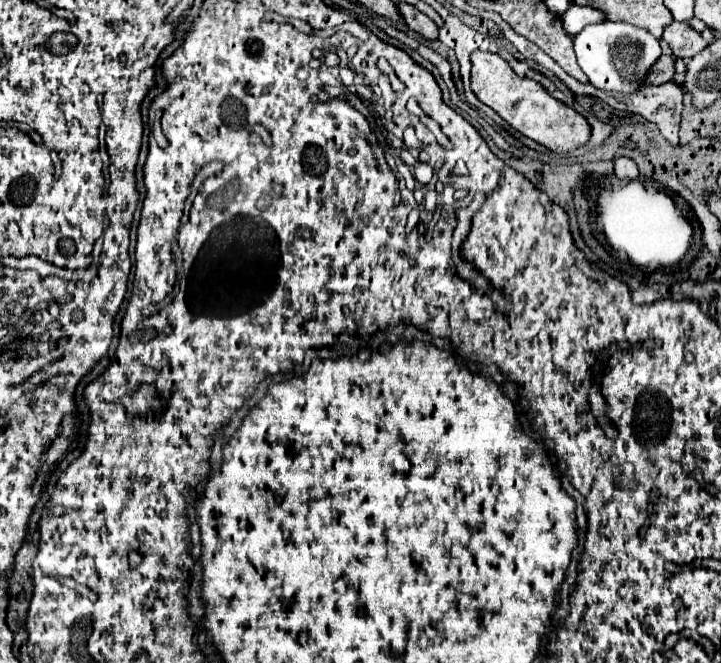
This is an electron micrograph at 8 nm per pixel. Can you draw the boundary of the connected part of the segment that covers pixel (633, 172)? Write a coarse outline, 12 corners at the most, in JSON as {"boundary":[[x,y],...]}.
{"boundary":[[614,159],[614,173],[622,181],[640,179],[636,163]]}

